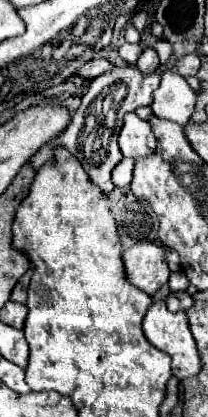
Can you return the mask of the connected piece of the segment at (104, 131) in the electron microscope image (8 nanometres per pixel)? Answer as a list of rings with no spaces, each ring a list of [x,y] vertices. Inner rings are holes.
[[[117,66],[109,74],[95,78],[87,90],[87,94],[83,96],[81,106],[75,110],[69,126],[57,138],[44,144],[29,159],[31,166],[38,170],[44,162],[51,161],[53,150],[61,144],[85,166],[85,172],[89,174],[91,182],[101,186],[101,190],[105,190],[109,194],[115,188],[111,182],[111,170],[123,158],[123,154],[117,146],[117,136],[123,126],[123,116],[127,112],[135,112],[141,106],[149,106],[153,100],[151,94],[157,88],[157,82],[159,82],[159,72],[155,72],[153,76],[145,76],[135,66]],[[123,82],[127,86],[123,86]]]

